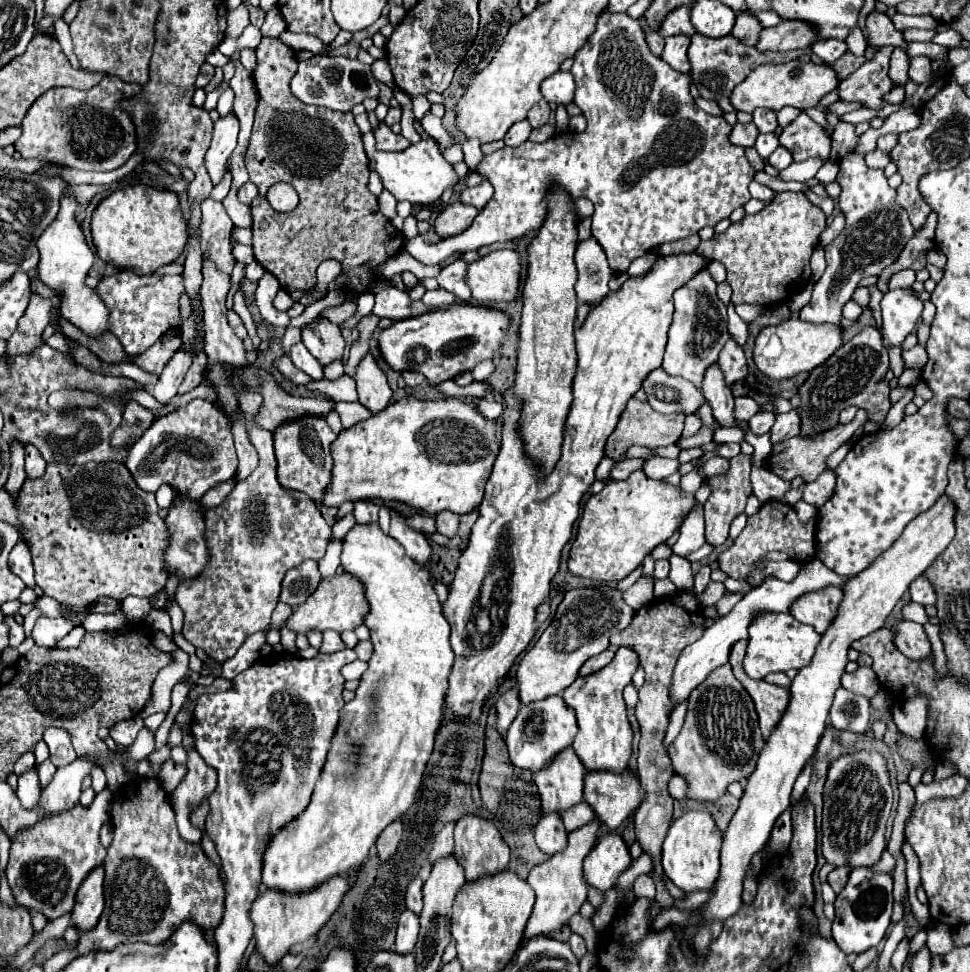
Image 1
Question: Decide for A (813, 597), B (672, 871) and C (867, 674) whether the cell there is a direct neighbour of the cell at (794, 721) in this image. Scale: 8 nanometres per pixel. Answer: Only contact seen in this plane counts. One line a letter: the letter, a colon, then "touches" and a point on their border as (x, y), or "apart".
A: touches (836, 610)
B: touches (720, 860)
C: touches (840, 679)

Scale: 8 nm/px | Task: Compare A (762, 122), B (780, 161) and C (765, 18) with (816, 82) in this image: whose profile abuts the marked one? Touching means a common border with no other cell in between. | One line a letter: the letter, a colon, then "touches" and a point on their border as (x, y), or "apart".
A: touches (764, 109)
B: apart
C: apart

